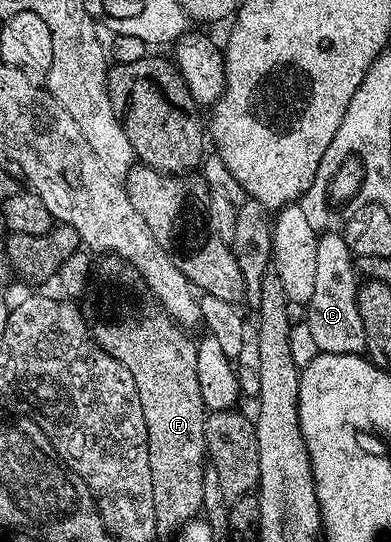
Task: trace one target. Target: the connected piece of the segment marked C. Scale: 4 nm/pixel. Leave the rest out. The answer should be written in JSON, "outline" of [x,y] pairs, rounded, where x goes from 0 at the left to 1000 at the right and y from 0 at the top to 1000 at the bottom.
{"outline":[[[839,423],[811,439],[808,515],[803,548],[783,563],[783,594],[818,651],[918,655],[939,642],[936,607],[926,607],[926,577],[916,577],[910,533],[916,502],[905,472],[867,424]]]}

